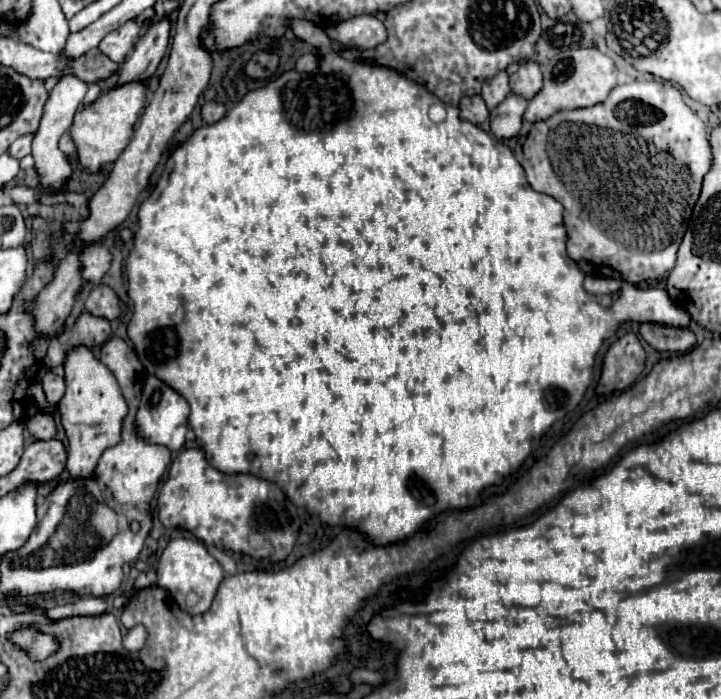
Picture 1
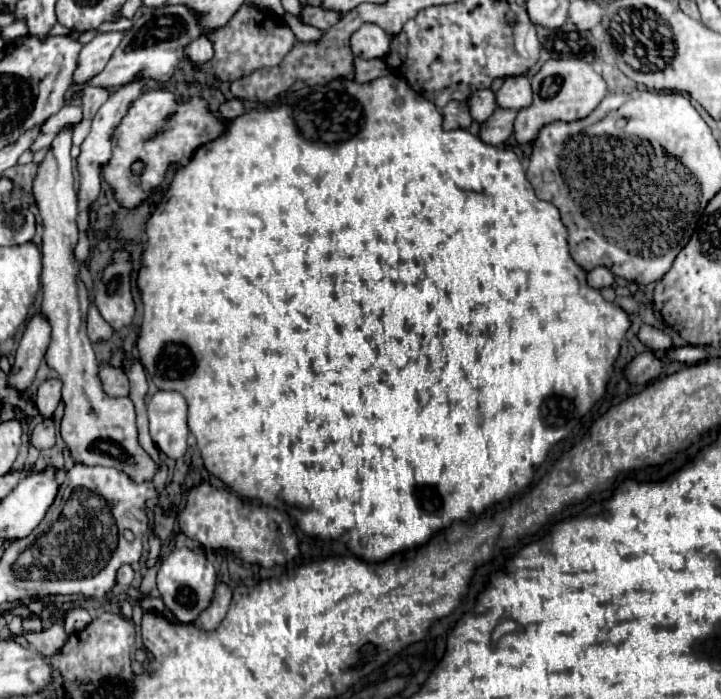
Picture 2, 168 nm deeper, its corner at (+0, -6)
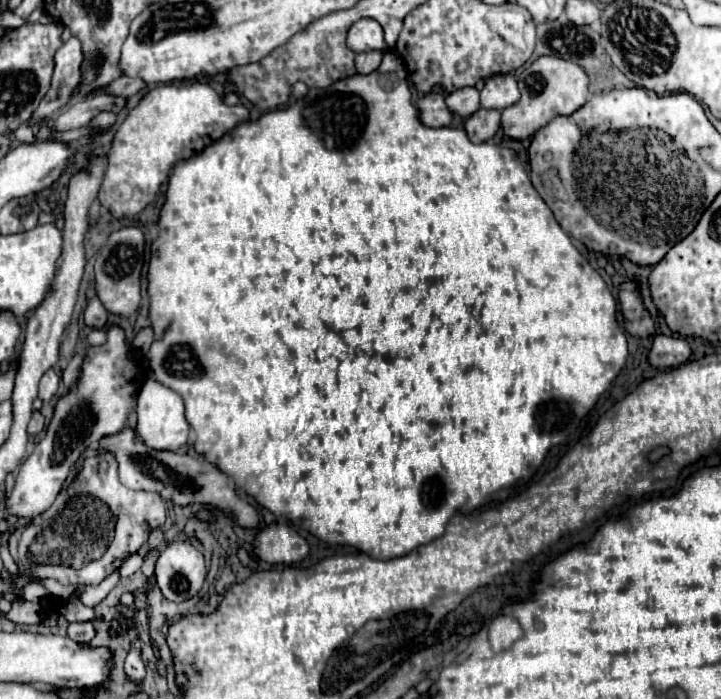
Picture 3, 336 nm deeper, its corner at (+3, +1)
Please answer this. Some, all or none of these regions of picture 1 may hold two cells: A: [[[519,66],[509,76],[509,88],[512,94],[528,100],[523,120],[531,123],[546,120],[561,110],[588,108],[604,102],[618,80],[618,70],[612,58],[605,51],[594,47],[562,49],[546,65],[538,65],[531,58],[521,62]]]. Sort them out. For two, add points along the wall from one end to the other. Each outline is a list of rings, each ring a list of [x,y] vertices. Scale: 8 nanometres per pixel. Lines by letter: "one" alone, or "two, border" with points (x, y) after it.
A: two, border (542, 66), (542, 85), (528, 100)

